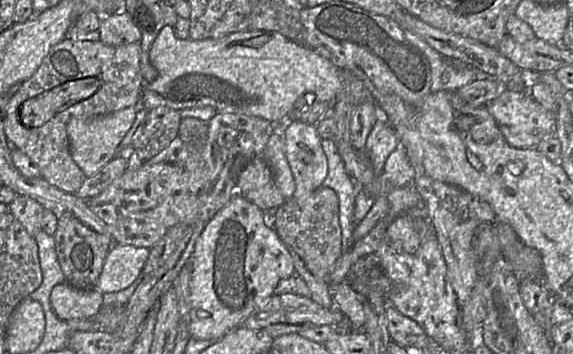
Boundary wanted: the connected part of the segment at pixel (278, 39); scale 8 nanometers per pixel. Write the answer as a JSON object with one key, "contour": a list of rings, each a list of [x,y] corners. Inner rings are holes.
{"contour":[[[164,26],[150,48],[149,61],[157,76],[142,90],[140,104],[148,111],[159,106],[181,112],[211,106],[217,113],[246,114],[279,122],[287,120],[305,94],[313,93],[315,100],[331,102],[337,99],[344,85],[344,74],[329,59],[320,57],[313,49],[301,46],[278,32],[245,30],[216,39],[191,40],[178,39],[173,27]]]}

